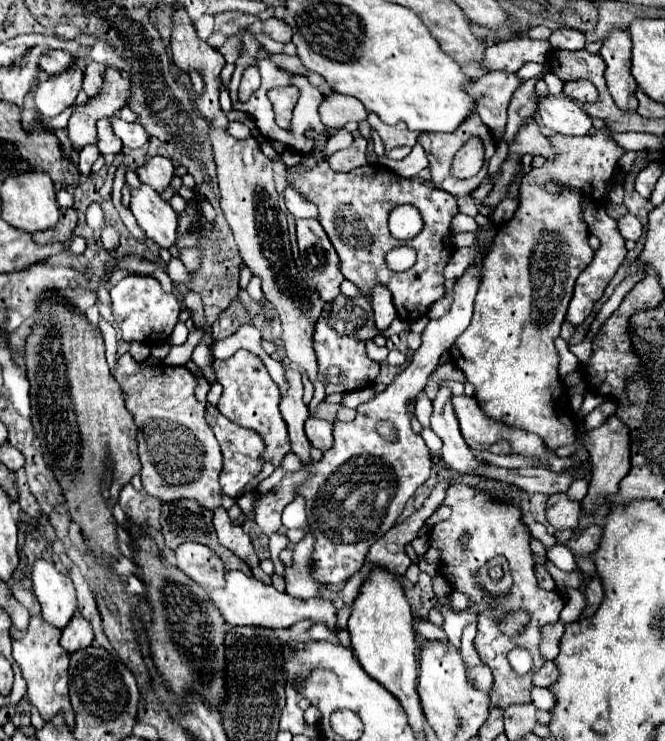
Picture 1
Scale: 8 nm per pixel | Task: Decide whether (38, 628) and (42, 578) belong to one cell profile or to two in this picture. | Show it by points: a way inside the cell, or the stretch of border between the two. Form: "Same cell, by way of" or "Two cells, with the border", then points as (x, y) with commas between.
Two cells, with the border (32, 590), (35, 594), (35, 597), (37, 598), (37, 601), (39, 602), (43, 619), (47, 621), (49, 625), (53, 625), (53, 627), (62, 630)

